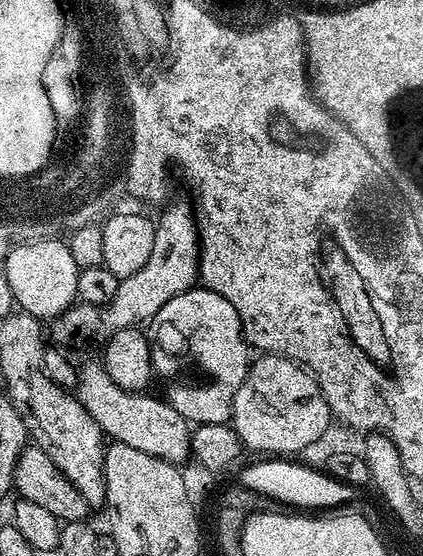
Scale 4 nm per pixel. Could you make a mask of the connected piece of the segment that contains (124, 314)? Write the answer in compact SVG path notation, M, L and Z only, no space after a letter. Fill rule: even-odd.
M191 203L171 204L163 209L165 212L161 214L160 220L155 221L154 250L146 266L142 266L142 270L136 271L133 276L123 277L118 294L114 294L108 304L100 308L93 304L73 304L51 321L50 332L52 328L53 334L60 340L68 340L79 332L84 336L107 338L120 328L134 328L143 325L143 320L144 323L151 321L157 308L166 306L170 298L188 291L197 283L200 274L200 232L194 208Z

